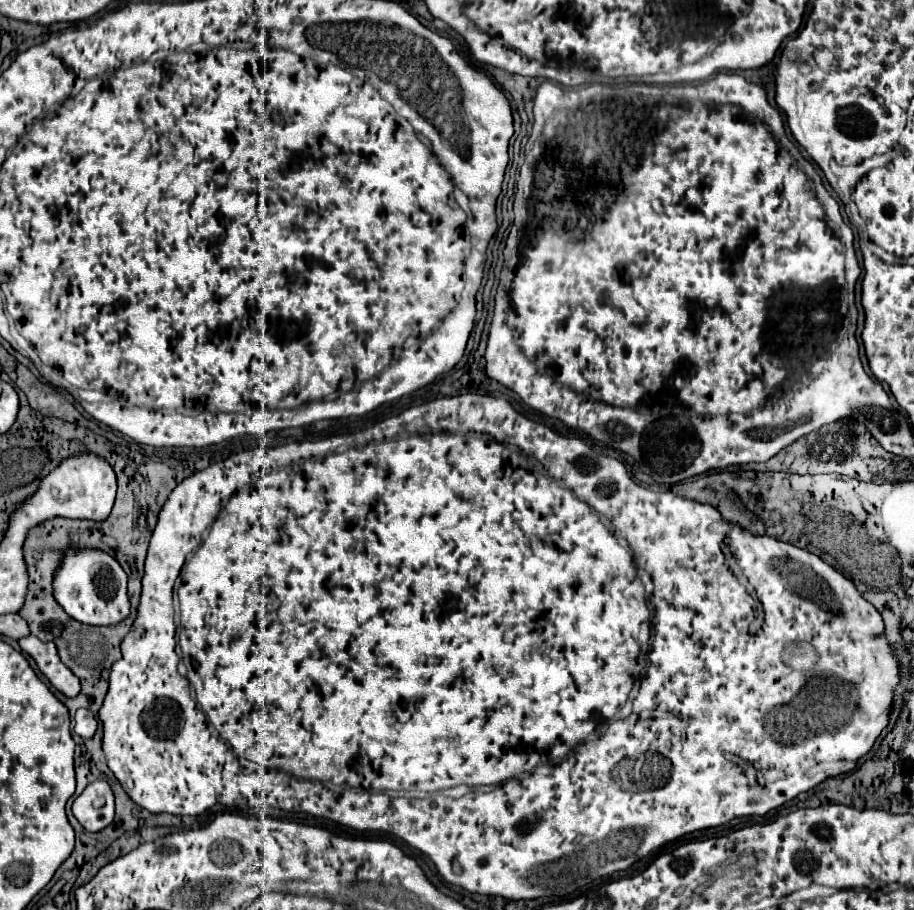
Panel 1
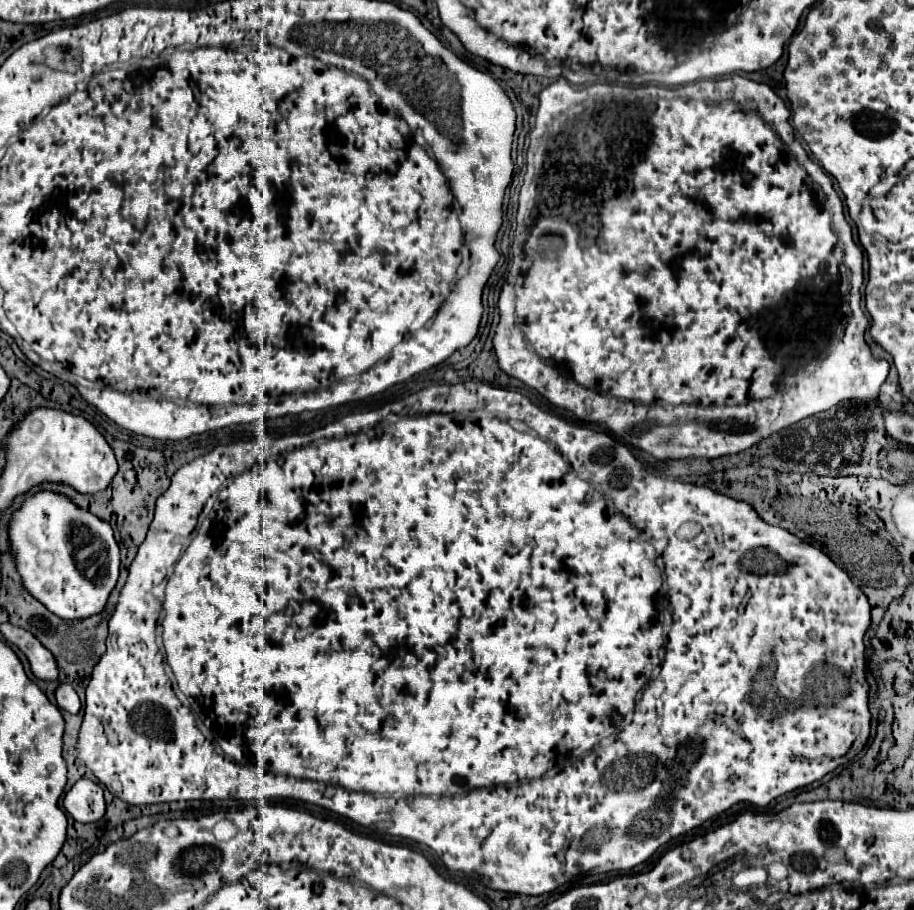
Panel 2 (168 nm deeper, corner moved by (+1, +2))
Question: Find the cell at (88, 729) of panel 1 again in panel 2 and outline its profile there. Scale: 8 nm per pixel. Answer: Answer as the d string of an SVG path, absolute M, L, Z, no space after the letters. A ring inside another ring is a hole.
M61 683L57 687L55 695L59 695L59 707L61 709L65 709L65 711L69 711L73 715L77 715L81 711L81 699L79 699L79 695L75 693L75 689L71 685Z

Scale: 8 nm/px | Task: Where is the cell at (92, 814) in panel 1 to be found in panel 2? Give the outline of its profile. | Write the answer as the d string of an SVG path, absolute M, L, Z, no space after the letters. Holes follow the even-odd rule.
M81 779L65 795L63 807L69 811L69 815L75 821L95 823L105 815L103 789L91 779Z

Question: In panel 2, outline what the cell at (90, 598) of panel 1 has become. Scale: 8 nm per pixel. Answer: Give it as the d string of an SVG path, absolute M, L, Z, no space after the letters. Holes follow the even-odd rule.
M41 491L33 497L27 497L23 507L13 513L9 539L17 557L17 569L23 577L27 591L31 591L31 595L41 601L51 613L63 619L87 619L105 609L107 599L119 579L119 545L113 537L113 529L109 523L97 519L89 511L77 509L63 495ZM45 555L53 557L51 567L45 567Z

